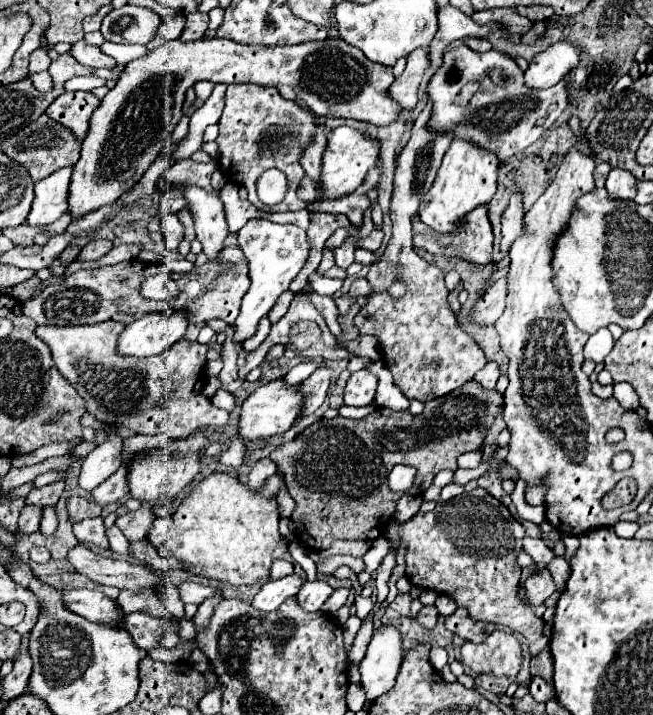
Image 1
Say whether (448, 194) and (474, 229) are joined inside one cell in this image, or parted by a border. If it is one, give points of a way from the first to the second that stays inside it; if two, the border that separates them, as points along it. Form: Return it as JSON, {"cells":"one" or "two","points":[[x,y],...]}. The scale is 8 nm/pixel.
{"cells":"two","points":[[445,236],[452,236],[454,233],[459,232],[467,221],[468,215],[473,210],[488,205]]}

